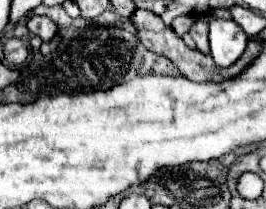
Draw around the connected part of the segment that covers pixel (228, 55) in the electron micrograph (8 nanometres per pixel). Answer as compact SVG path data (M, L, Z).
M212 20L210 22L210 48L212 58L220 68L232 66L246 50L248 36L234 20Z

